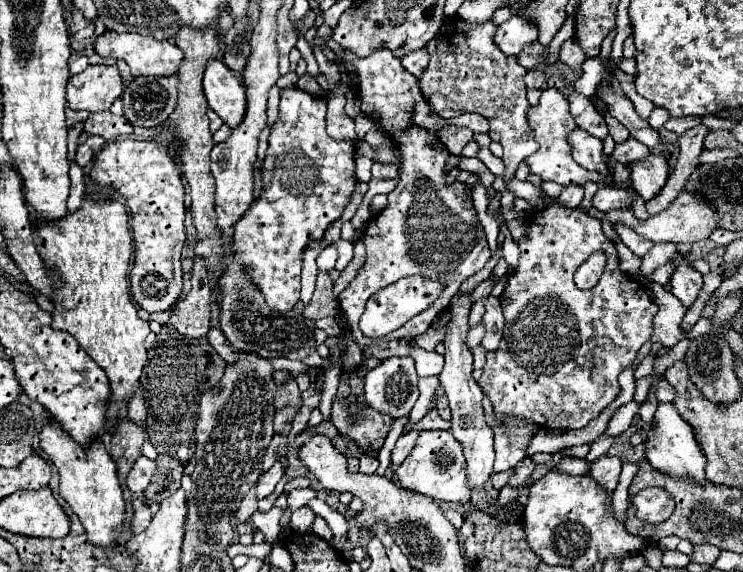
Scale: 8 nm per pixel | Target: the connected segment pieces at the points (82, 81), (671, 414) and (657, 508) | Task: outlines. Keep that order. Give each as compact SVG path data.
M89 65L83 73L67 81L69 109L85 109L89 113L107 111L123 93L123 81L115 67Z
M659 403L651 429L647 433L645 457L653 467L657 467L659 471L665 471L671 477L693 477L695 483L709 483L703 473L705 455L699 447L699 441L695 439L693 429L681 419L681 415L673 403Z
M647 487L633 497L633 505L637 507L637 517L647 523L667 521L675 509L675 503L667 491L661 487Z

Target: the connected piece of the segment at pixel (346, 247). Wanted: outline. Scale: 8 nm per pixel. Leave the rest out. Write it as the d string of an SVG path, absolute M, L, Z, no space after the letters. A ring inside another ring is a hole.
M337 241L337 251L339 251L339 259L337 259L337 265L335 269L337 271L343 271L347 267L347 263L353 259L353 243L351 241Z

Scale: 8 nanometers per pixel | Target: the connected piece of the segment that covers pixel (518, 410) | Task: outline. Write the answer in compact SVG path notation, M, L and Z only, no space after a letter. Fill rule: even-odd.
M551 205L543 211L535 211L527 221L529 231L523 237L525 241L517 243L521 249L519 265L507 275L507 287L499 297L505 315L503 339L495 351L487 353L479 387L491 397L497 419L507 421L519 417L549 429L581 429L599 417L621 393L617 375L633 365L637 351L651 339L651 321L657 313L657 305L641 283L619 269L617 249L603 235L599 219L583 211ZM595 251L607 255L605 273L591 291L579 291L573 283L573 275Z

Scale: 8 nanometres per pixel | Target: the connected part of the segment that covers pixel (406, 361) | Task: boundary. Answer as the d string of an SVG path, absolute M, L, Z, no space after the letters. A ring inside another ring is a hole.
M389 357L365 375L365 401L395 419L409 415L417 397L417 373L411 357Z

